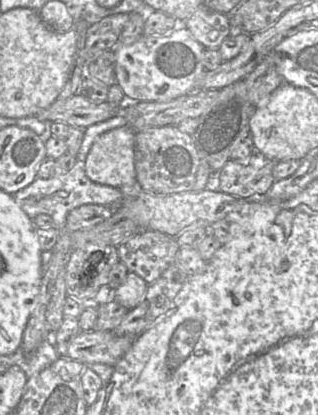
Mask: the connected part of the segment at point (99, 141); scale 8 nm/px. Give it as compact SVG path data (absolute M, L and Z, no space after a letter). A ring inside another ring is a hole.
M124 126L101 134L92 144L82 164L86 176L101 185L132 186L136 182L135 132Z

